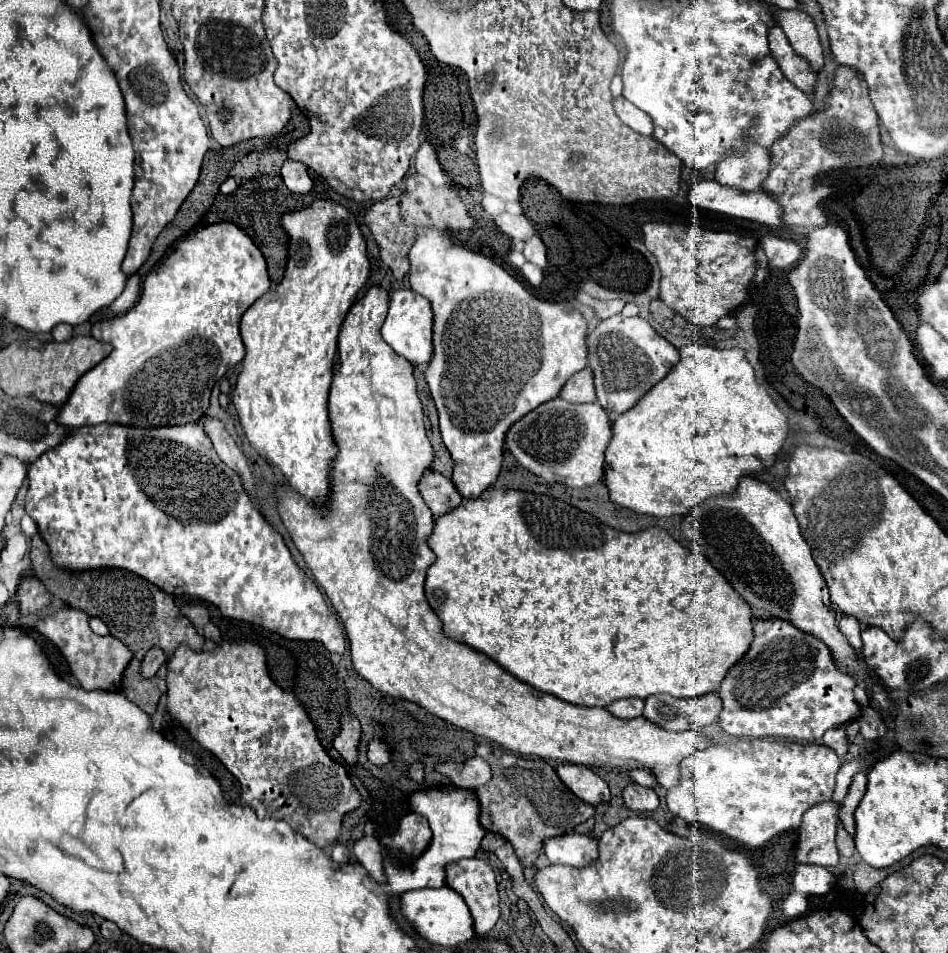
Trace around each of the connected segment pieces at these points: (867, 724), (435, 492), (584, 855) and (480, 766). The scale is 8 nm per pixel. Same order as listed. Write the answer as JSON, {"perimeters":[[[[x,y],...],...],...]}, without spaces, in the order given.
{"perimeters":[[[[866,707],[862,709],[864,715],[858,717],[860,721],[860,733],[866,737],[866,739],[880,739],[886,735],[886,725],[882,721],[882,717],[872,709],[872,707]]],[[[426,471],[420,483],[420,493],[434,517],[446,515],[454,511],[458,503],[462,503],[462,497],[458,495],[454,483],[436,471]]],[[[568,833],[546,839],[544,851],[552,865],[570,865],[582,869],[598,859],[598,841],[590,835]]],[[[472,757],[462,765],[450,761],[436,767],[436,771],[440,771],[446,777],[452,777],[454,785],[462,789],[478,789],[482,783],[490,781],[490,765],[482,757]]]]}

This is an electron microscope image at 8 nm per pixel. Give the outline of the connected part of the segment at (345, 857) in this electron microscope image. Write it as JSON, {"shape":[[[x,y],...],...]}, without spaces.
{"shape":[[[336,843],[332,847],[332,861],[338,863],[338,865],[346,865],[350,861],[350,849],[342,843]]]}

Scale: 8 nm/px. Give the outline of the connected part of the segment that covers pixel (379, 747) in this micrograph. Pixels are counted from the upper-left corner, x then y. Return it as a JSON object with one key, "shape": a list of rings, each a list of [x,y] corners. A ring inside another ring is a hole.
{"shape":[[[374,737],[374,741],[368,745],[368,759],[376,765],[382,765],[388,761],[388,749],[378,737]]]}

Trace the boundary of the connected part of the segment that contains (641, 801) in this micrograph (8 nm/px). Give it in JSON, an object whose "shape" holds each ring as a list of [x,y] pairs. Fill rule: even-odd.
{"shape":[[[630,783],[624,789],[624,803],[626,803],[626,807],[630,807],[634,811],[654,811],[654,809],[658,809],[660,799],[654,793],[654,789],[642,787],[638,783]]]}

